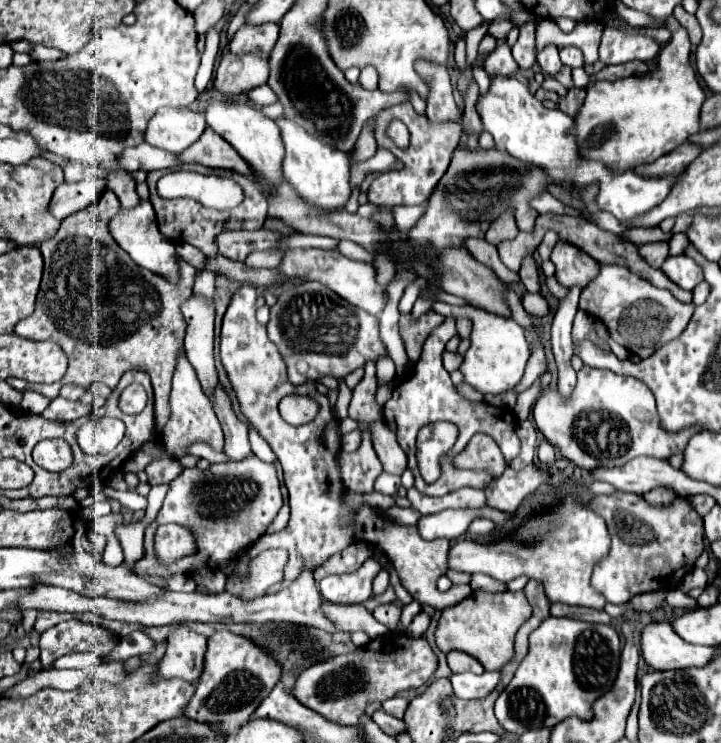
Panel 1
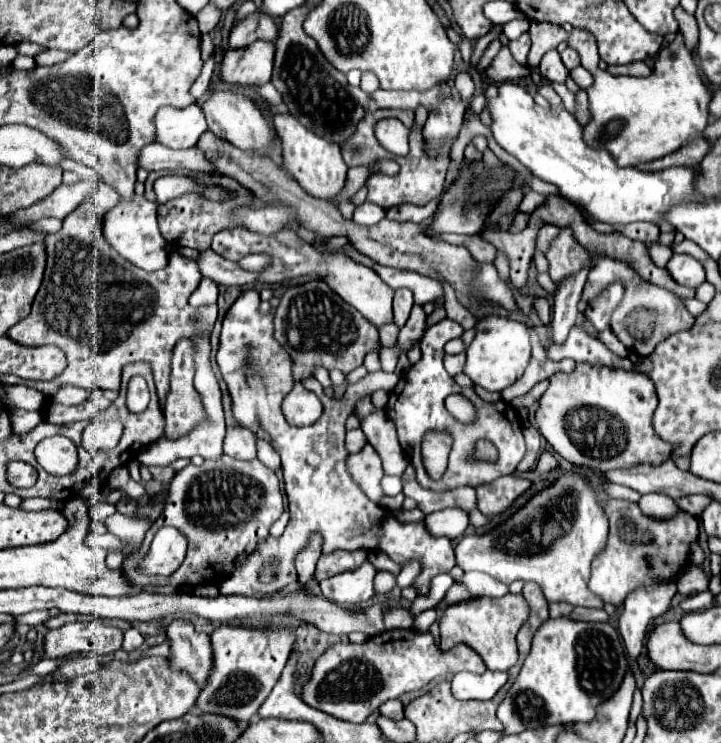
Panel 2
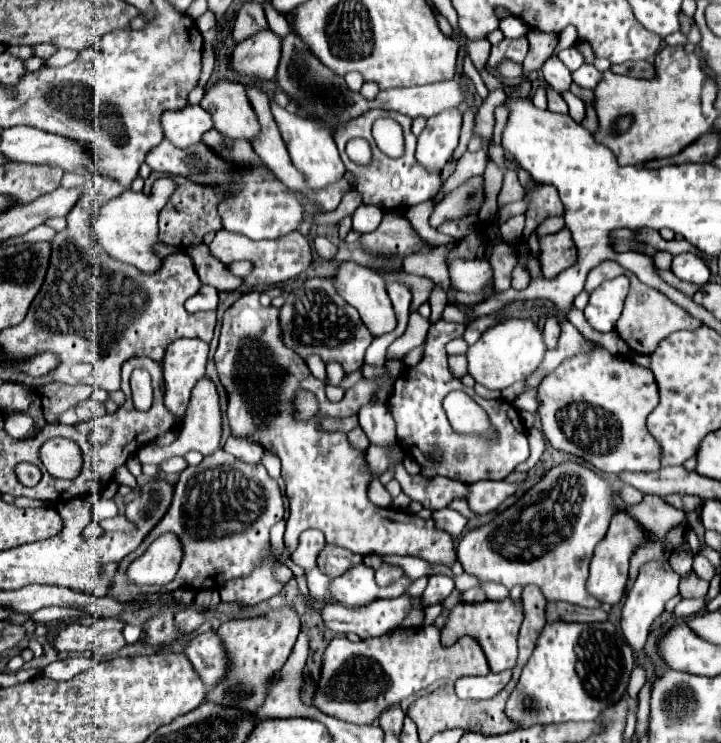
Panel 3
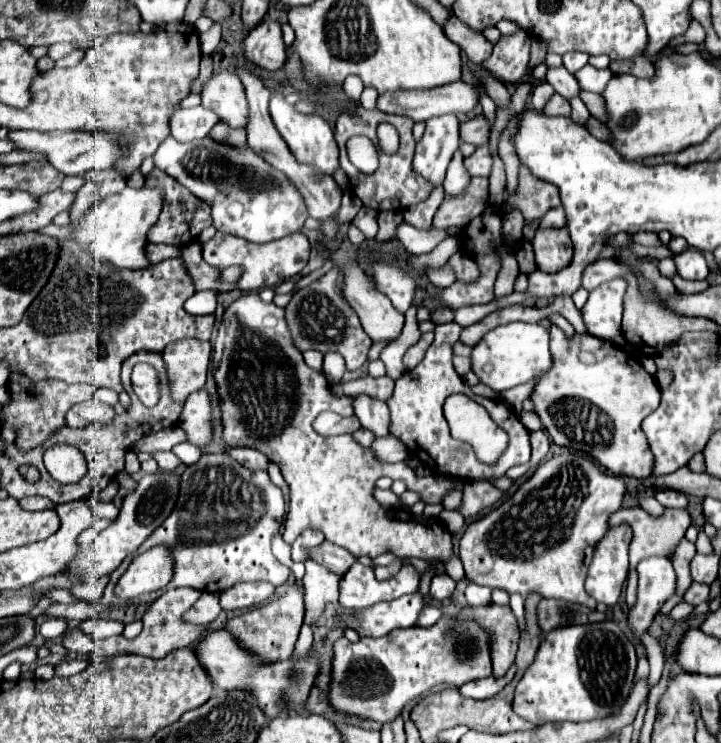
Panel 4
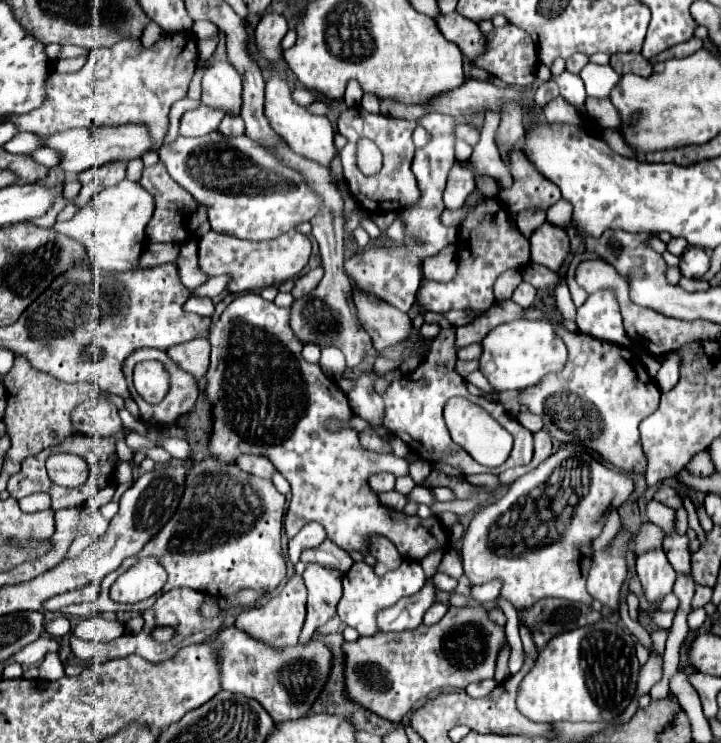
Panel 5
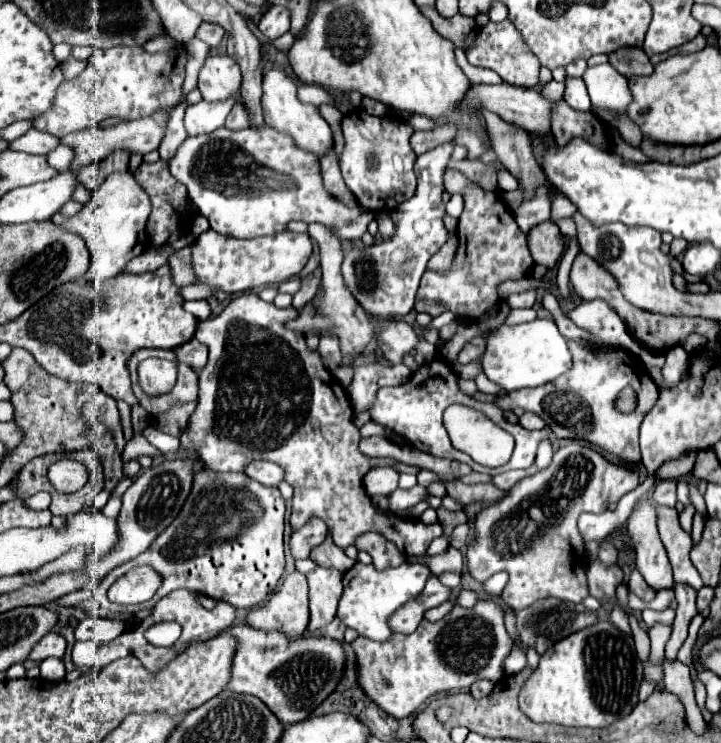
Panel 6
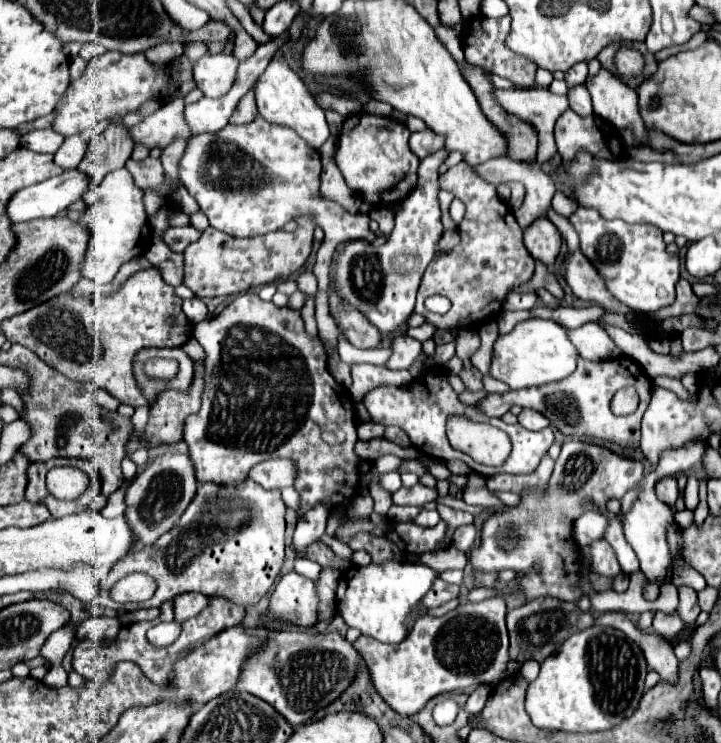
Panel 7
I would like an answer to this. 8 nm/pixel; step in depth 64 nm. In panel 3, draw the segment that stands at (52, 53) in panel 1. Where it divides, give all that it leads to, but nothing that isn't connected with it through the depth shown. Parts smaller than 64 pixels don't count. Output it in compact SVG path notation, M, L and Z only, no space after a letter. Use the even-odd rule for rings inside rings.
M58 50L58 52L54 52L50 58L46 58L44 60L44 66L66 66L66 64L70 64L72 60L76 60L76 52L74 50Z

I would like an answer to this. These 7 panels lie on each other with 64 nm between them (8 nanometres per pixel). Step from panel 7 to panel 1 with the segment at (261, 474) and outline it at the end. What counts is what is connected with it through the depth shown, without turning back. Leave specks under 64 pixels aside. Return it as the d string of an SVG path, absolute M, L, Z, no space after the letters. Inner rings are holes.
M220 382L212 392L212 400L214 400L214 412L216 412L218 420L220 420L224 436L226 436L224 452L230 456L230 460L244 460L244 456L248 456L252 452L250 442L248 442L248 428L234 414L230 396L226 394L226 390L222 388Z

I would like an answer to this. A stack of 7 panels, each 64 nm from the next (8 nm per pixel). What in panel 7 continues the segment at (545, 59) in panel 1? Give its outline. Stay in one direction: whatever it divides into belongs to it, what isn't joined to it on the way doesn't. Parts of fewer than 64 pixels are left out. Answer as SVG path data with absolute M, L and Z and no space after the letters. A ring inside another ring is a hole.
M576 84L576 88L568 90L568 104L570 108L580 114L580 116L590 116L592 114L592 100L590 100L590 92L586 90L586 86Z

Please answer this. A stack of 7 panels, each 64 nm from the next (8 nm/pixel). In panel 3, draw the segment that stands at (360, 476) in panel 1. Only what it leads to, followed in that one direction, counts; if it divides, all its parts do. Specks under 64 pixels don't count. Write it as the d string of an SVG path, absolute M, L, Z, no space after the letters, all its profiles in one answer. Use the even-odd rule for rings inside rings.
M372 444L364 452L364 462L366 462L370 472L375 472L375 475L381 475L387 470L391 462L391 456L386 448L380 448L380 446ZM374 478L372 484L368 484L368 496L374 504L382 506L382 508L388 508L392 504L392 496L388 494L388 490L382 486L379 478Z

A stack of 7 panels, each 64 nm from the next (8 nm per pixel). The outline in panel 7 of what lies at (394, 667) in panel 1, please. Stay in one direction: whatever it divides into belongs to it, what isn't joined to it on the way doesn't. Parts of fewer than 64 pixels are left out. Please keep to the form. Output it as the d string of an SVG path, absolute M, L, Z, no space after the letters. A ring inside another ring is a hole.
M488 598L478 604L468 602L444 616L419 618L400 644L382 644L360 636L354 648L362 654L380 698L392 706L396 714L414 716L438 694L470 690L478 684L494 684L500 680L508 664L504 616L506 604L502 598Z

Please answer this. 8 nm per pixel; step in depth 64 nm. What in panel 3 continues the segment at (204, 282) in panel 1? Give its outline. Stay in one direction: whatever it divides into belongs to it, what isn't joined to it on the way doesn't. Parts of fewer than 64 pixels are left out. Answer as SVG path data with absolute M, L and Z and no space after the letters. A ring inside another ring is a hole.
M206 284L200 288L200 292L196 292L196 296L192 296L186 302L186 310L188 312L214 310L216 306L218 306L218 292L216 292L216 288L208 288Z

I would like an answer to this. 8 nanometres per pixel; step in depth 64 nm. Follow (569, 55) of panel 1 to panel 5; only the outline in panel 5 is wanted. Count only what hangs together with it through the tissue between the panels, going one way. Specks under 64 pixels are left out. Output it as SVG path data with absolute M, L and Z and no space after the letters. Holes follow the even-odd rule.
M576 54L576 56L570 56L570 58L566 60L566 70L572 72L572 74L578 74L586 64L588 64L588 56Z

